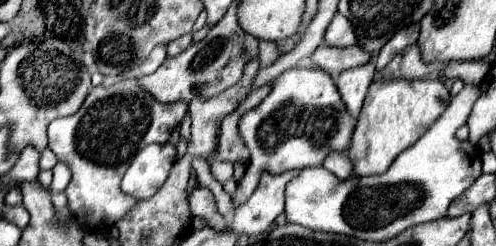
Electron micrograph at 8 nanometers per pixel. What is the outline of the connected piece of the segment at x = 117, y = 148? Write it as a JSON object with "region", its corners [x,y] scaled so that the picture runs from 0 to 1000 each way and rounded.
{"region":[[[278,317],[238,325],[185,358],[165,439],[141,480],[117,480],[97,512],[101,610],[117,650],[137,650],[145,740],[137,748],[133,805],[137,854],[153,878],[177,886],[181,927],[210,927],[234,911],[278,813],[246,780],[242,740],[270,642],[270,618],[315,577],[339,577],[347,528],[367,496],[379,455],[375,415],[327,423],[278,350]]]}

